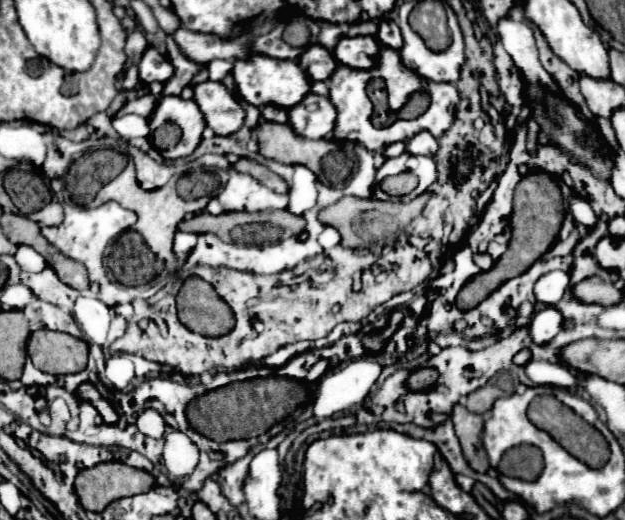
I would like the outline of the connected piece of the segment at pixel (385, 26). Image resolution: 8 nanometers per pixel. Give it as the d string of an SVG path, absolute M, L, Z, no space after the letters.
M383 19L383 21L381 21L379 31L377 31L377 37L379 37L379 41L381 41L385 47L391 47L391 49L395 49L395 51L399 51L401 45L403 45L401 31L399 31L397 23L391 21L391 19Z

